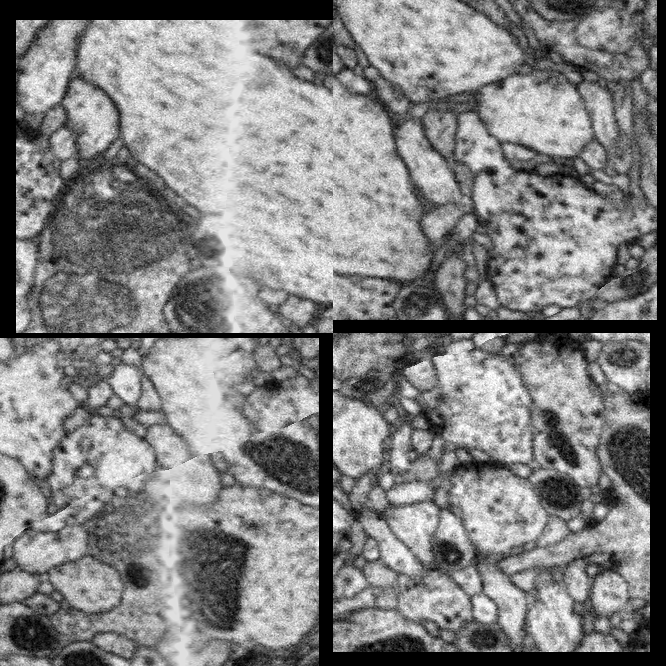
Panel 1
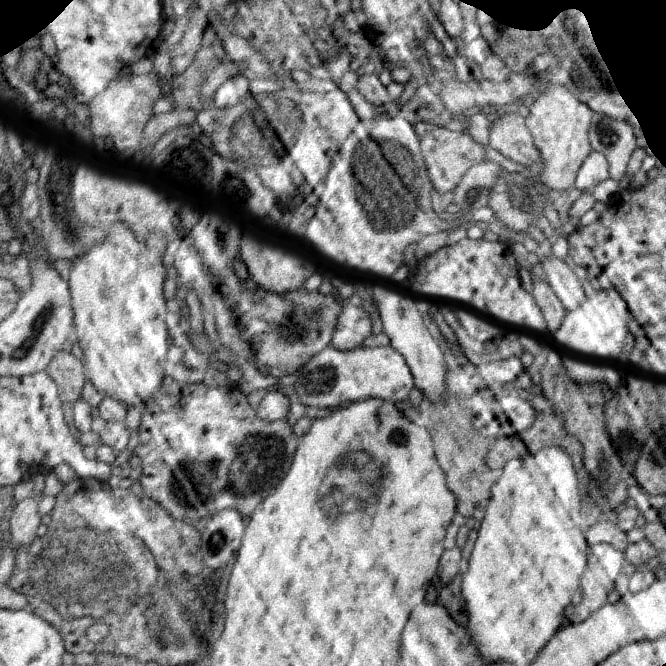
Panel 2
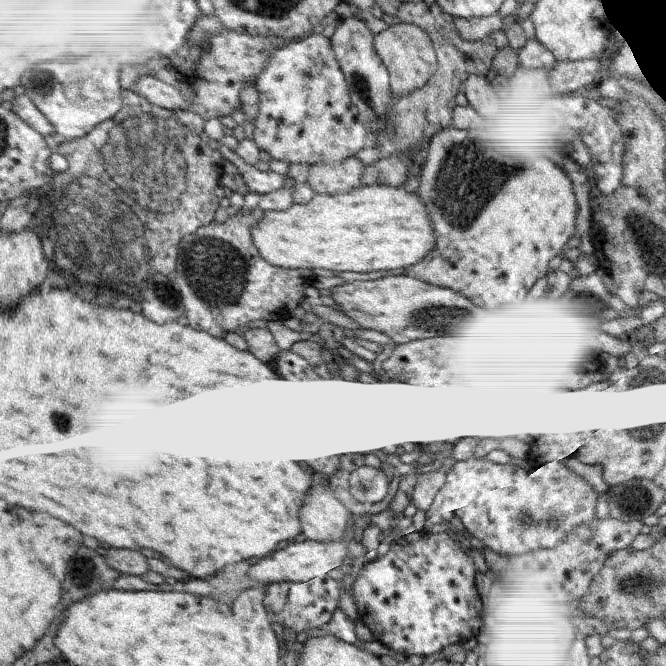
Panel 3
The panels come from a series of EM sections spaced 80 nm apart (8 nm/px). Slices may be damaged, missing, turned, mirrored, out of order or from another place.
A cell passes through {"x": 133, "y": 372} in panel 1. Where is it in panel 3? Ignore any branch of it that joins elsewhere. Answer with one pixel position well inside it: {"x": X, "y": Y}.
{"x": 255, "y": 179}

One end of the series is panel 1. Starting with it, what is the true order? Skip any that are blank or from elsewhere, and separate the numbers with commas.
1, 3, 2

